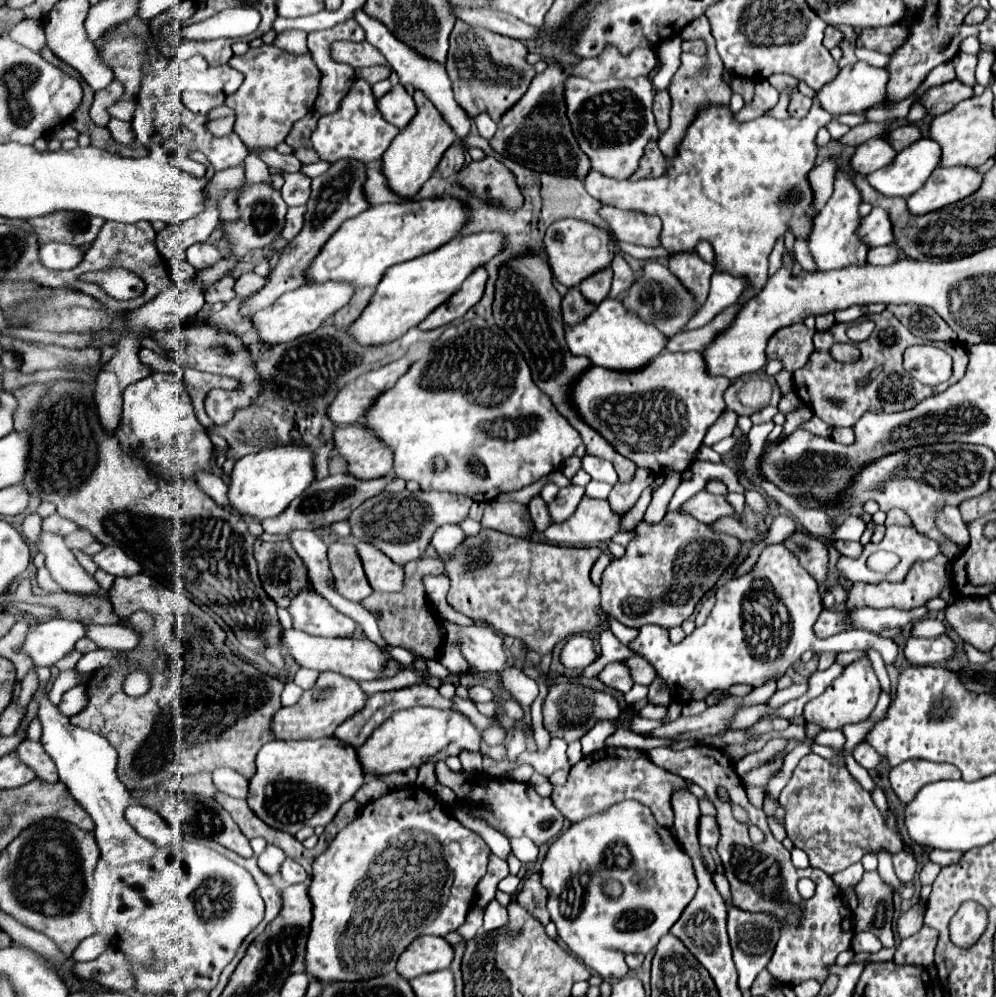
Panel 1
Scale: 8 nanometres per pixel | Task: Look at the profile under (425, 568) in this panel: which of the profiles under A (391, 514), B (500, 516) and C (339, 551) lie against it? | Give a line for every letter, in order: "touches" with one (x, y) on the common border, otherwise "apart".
A: touches (413, 560)
B: apart
C: touches (366, 597)

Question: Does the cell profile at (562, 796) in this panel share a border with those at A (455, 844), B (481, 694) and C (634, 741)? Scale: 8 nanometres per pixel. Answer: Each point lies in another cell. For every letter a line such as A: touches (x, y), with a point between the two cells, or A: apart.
A: apart
B: apart
C: touches (627, 747)

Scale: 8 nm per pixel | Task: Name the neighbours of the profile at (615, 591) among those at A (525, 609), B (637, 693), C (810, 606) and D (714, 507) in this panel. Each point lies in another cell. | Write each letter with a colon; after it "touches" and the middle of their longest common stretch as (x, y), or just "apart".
A: touches (600, 599)
B: apart
C: touches (654, 624)
D: touches (695, 517)

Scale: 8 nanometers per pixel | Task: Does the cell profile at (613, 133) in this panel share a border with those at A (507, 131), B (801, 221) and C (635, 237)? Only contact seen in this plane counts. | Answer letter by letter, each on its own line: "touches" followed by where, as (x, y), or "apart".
A: touches (571, 126)
B: touches (608, 175)
C: apart

